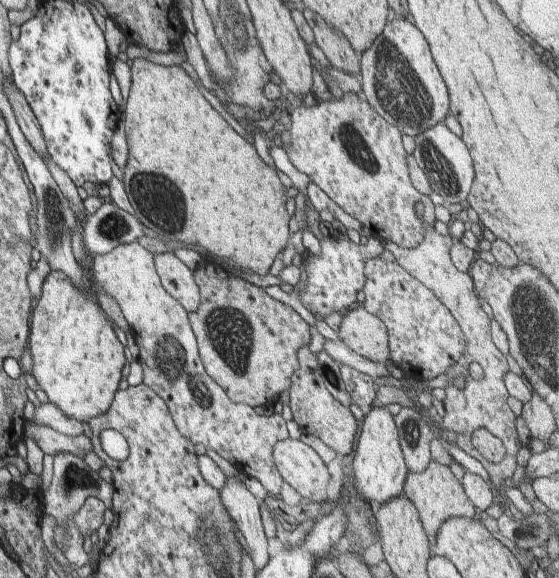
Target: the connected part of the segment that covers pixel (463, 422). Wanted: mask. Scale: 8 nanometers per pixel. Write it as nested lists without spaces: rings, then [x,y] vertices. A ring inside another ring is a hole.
[[[428,226],[425,231],[423,242],[415,248],[406,249],[397,246],[394,242],[383,241],[386,250],[395,257],[398,262],[412,277],[415,277],[420,283],[423,283],[440,301],[452,312],[456,321],[460,324],[467,346],[464,349],[464,355],[455,366],[450,367],[445,372],[447,385],[444,387],[446,397],[443,405],[445,415],[442,417],[444,429],[458,431],[458,446],[464,447],[465,451],[472,451],[472,433],[476,429],[484,428],[494,437],[502,441],[506,449],[506,457],[500,463],[494,463],[488,467],[492,471],[491,481],[493,484],[501,486],[502,481],[510,478],[514,473],[517,461],[516,455],[520,451],[520,437],[516,430],[515,420],[517,417],[508,406],[508,391],[504,384],[504,377],[510,372],[508,361],[504,353],[496,347],[491,336],[491,319],[480,307],[478,295],[475,292],[473,277],[469,273],[458,272],[451,258],[451,247],[456,240],[448,235],[441,235],[436,232],[432,226]],[[470,365],[478,365],[484,373],[484,377],[472,377],[467,368]],[[464,376],[466,385],[458,390],[454,385],[454,378]]]

